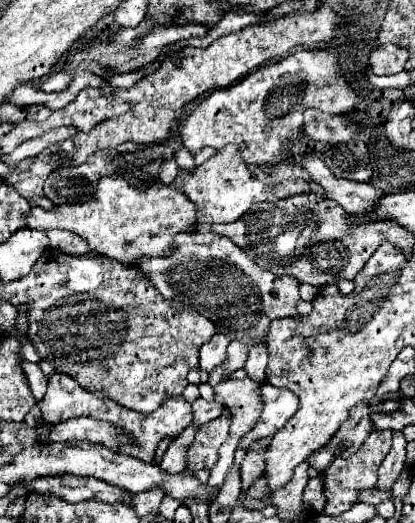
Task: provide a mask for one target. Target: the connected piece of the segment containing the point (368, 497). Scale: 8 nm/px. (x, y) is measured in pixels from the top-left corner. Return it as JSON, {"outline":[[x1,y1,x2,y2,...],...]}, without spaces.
{"outline":[[373,487,373,489,365,491,365,493,359,493,359,501,361,501,361,503,373,503,373,505,379,505,381,501,391,499,391,495,393,495,391,489,377,489,377,487]]}

